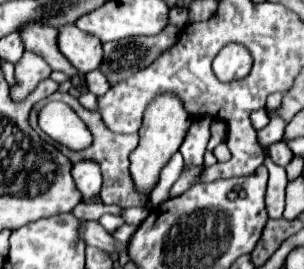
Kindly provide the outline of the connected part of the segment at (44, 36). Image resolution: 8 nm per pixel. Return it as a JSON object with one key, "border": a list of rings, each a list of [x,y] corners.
{"border":[[[26,24],[24,30],[20,32],[26,50],[32,50],[38,56],[42,56],[50,64],[52,70],[64,72],[68,78],[74,78],[78,74],[72,68],[72,64],[64,58],[64,54],[58,50],[56,34],[58,34],[58,30],[48,28],[44,24]]]}

